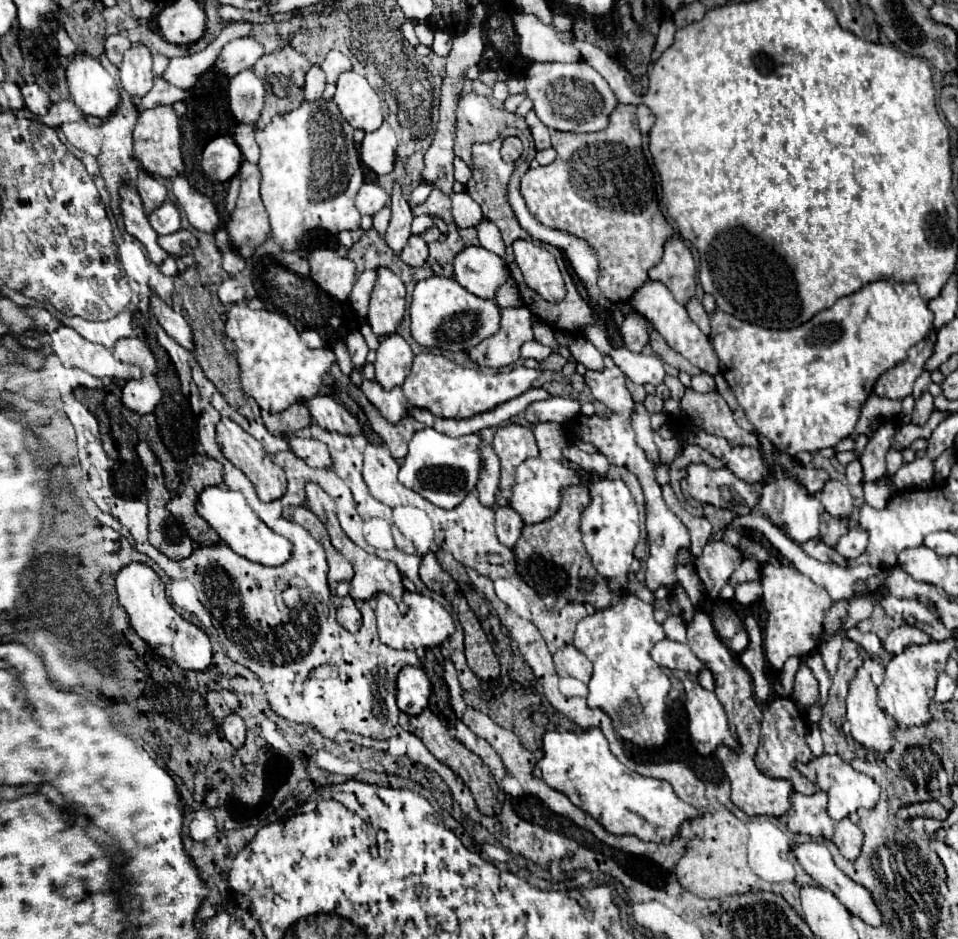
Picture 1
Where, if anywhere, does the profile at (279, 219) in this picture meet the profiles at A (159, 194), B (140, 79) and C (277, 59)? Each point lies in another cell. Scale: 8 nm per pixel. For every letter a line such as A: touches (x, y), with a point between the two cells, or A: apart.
A: apart
B: apart
C: touches (278, 114)

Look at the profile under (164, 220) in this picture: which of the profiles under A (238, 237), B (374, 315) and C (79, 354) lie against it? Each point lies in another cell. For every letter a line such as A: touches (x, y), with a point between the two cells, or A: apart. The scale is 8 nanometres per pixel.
A: apart
B: apart
C: apart

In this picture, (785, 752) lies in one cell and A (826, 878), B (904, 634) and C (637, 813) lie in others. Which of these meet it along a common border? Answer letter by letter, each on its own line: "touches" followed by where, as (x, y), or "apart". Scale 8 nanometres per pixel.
A: apart
B: apart
C: apart

